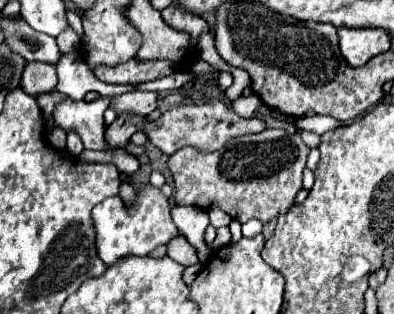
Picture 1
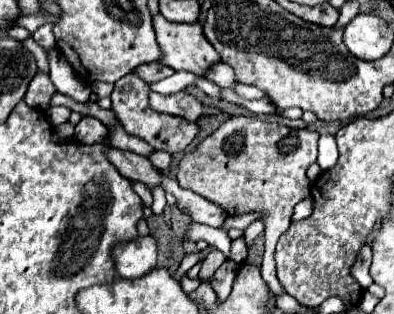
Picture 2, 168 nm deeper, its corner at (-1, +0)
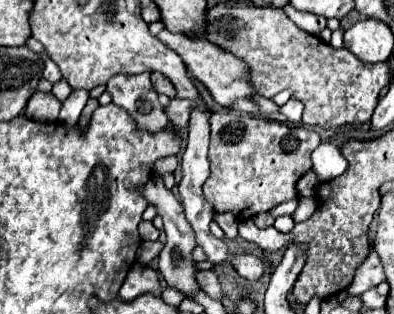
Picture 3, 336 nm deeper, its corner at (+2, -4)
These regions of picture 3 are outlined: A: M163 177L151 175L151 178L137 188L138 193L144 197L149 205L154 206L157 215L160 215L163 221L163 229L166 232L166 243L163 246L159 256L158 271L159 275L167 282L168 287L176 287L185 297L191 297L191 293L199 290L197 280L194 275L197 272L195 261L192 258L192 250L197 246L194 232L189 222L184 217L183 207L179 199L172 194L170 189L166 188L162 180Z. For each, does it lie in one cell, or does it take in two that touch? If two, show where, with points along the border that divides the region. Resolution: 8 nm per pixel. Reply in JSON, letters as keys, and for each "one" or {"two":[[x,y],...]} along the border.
{"A":"one"}

